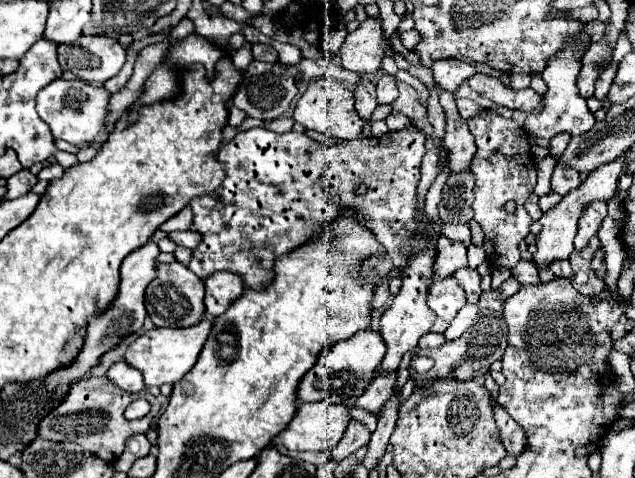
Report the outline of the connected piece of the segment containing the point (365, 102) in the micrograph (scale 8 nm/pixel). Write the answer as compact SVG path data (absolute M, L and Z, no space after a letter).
M360 76L354 88L354 96L356 96L356 110L360 112L360 116L370 116L372 110L378 106L374 84L366 76Z

